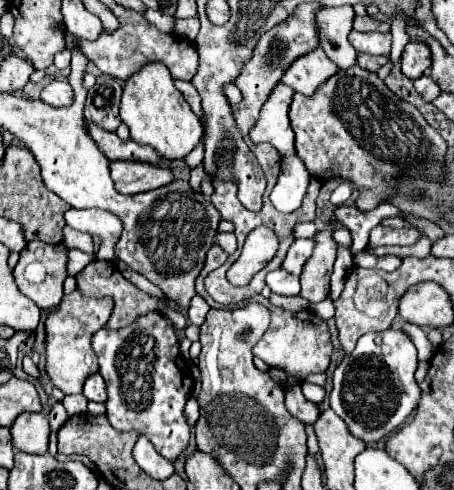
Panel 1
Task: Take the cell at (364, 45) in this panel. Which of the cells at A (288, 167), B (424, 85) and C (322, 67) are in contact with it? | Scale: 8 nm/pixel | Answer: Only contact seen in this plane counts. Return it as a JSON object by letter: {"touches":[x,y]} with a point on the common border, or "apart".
{"A":"apart","B":"apart","C":"apart"}

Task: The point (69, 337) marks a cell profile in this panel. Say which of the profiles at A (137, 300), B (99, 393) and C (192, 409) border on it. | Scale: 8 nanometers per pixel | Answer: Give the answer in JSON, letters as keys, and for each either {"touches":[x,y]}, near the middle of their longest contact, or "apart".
{"A":{"touches":[100,297]},"B":{"touches":[86,379]},"C":"apart"}

